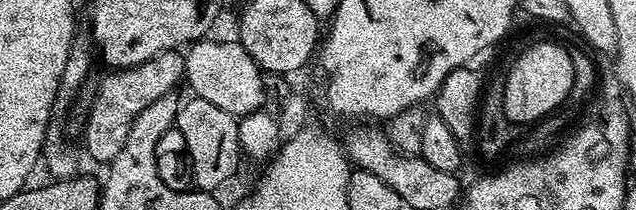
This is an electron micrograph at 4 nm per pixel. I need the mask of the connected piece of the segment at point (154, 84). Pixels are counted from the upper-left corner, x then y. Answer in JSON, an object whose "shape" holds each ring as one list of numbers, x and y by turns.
{"shape":[[172,49,155,55,147,63,139,63,130,69,119,69,106,72,101,81,101,90,93,101,89,118,85,121,85,149,93,161,108,163,123,151,123,143,127,143,127,135,131,131,131,123,141,112,151,107,155,99,163,99,163,95,174,92,182,84,185,76,185,53]]}

